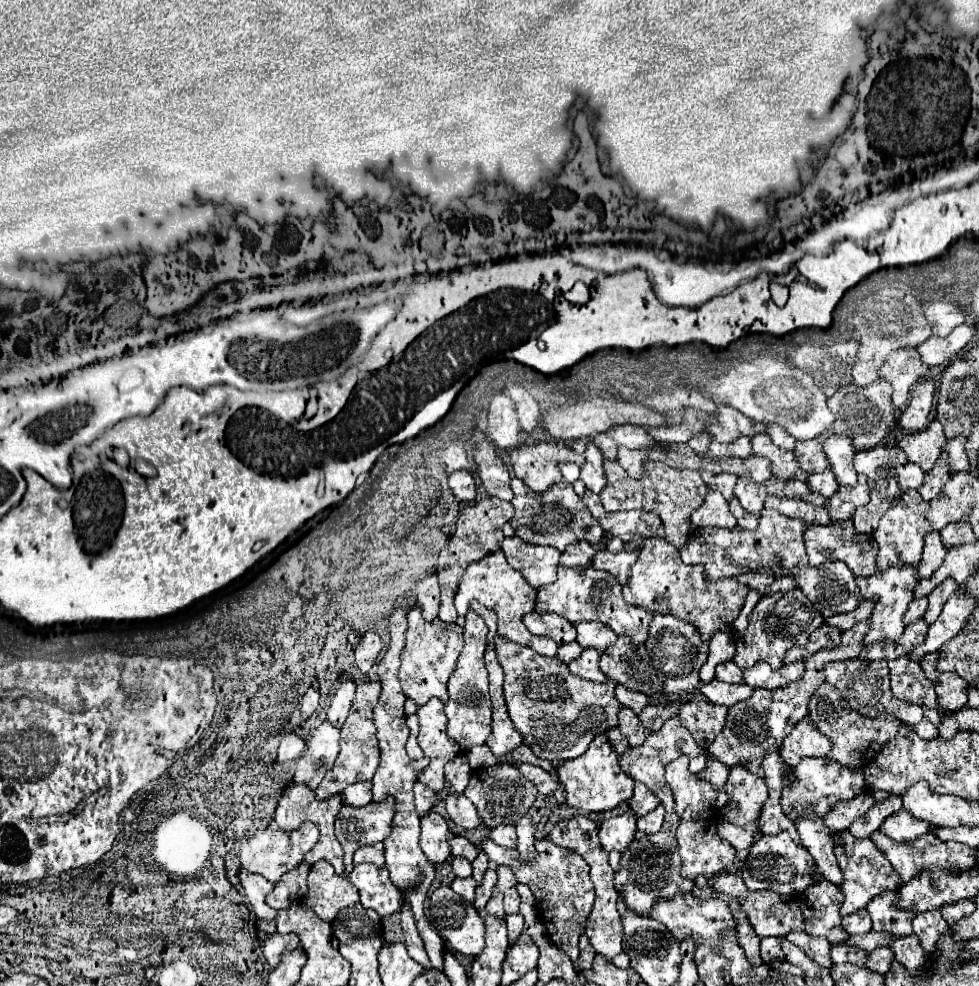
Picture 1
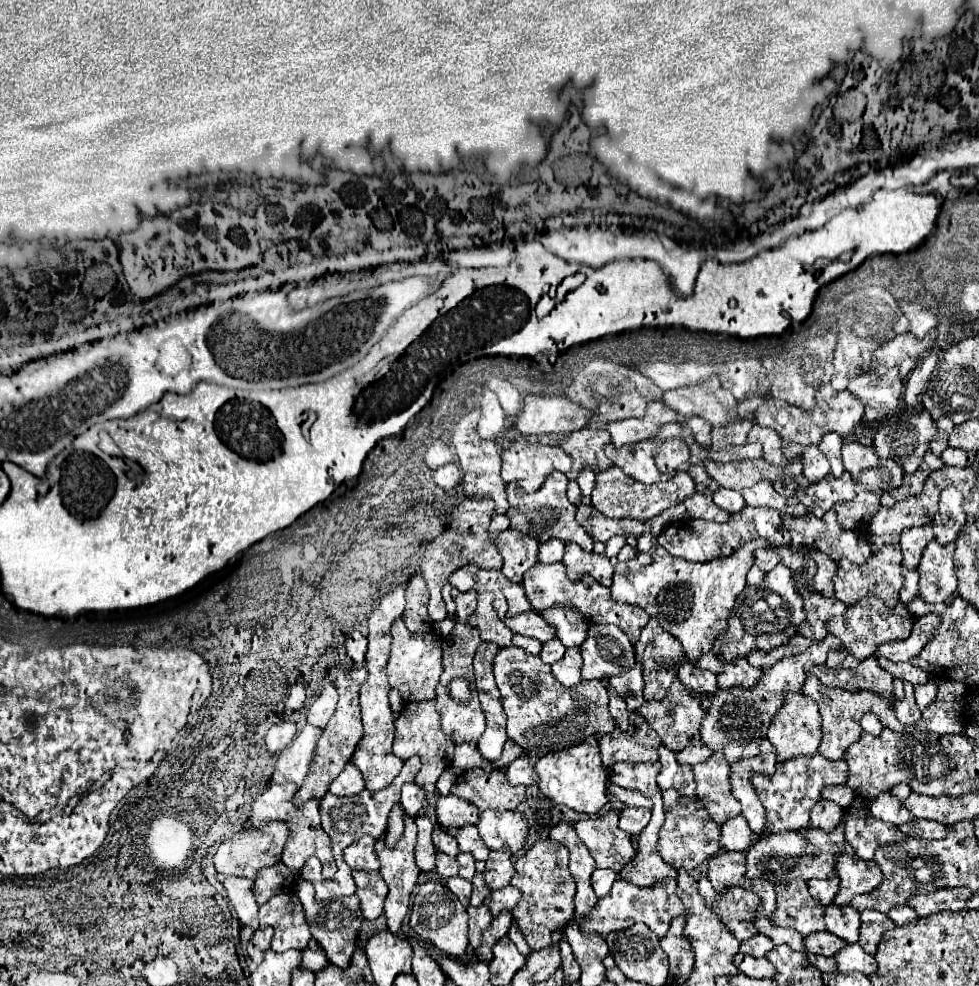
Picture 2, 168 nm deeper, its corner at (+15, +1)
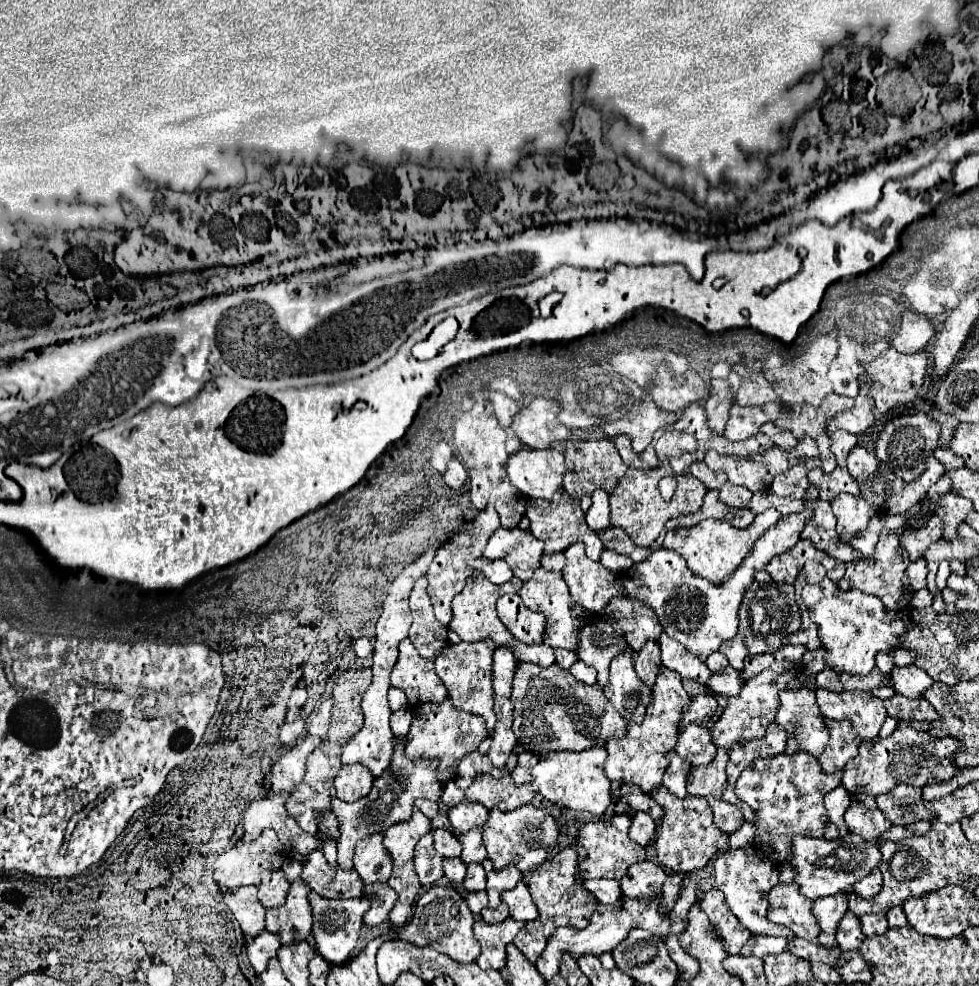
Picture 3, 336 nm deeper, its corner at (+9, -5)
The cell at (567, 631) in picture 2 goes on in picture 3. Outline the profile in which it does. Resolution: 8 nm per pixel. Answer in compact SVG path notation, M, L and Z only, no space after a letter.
M537 569L533 573L533 577L523 583L523 589L519 591L523 603L527 609L531 611L539 611L545 615L547 619L547 629L543 633L543 643L549 645L549 647L561 647L561 649L569 649L569 651L575 651L577 649L577 633L579 629L589 621L591 613L587 613L581 605L577 605L571 595L569 595L569 589L567 589L567 583L563 581L563 575L561 573L553 573L553 571L547 571L547 569Z

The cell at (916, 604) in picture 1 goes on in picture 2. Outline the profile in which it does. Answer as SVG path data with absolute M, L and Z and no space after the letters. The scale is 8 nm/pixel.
M903 567L903 577L905 577L905 585L901 587L899 603L907 605L917 597L917 579L919 579L919 575L917 575L917 571L909 571L909 569Z

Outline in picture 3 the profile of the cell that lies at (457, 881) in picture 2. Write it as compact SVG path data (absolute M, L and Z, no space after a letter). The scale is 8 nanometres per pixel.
M479 891L479 893L467 893L465 901L467 901L471 913L473 913L475 917L479 917L481 909L487 907L487 893L485 893L485 891Z

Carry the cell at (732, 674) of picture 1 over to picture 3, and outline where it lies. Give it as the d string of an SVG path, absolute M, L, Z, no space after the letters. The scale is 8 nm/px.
M711 653L711 657L707 657L705 665L711 671L723 671L729 665L729 661L727 661L727 657L723 657L723 653Z

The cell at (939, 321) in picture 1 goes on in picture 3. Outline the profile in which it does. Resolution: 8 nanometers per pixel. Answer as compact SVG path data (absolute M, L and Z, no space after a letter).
M903 311L901 315L901 329L897 337L889 343L889 347L897 349L899 353L917 353L927 347L933 337L933 323L919 313Z

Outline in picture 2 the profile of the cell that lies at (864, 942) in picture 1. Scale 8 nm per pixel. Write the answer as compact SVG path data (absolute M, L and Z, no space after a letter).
M819 931L815 935L805 937L805 949L807 953L819 953L819 955L837 955L847 943L843 939L837 939L837 935L829 935L827 931Z

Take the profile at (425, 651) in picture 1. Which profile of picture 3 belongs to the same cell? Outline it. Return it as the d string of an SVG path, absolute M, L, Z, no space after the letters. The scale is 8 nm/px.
M409 639L399 645L399 661L391 672L391 685L405 691L411 707L429 701L443 701L447 689L437 677L433 661L419 657L417 649Z

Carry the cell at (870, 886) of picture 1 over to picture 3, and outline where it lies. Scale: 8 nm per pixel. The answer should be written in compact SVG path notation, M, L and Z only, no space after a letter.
M873 869L871 875L867 875L865 879L857 881L853 885L853 893L857 893L857 897L861 897L861 899L871 899L879 893L881 887L883 887L883 877L881 877L879 869Z

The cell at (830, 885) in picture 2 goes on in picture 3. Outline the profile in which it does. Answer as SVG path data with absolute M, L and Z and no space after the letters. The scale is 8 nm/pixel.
M843 893L835 897L821 897L813 903L813 915L821 927L817 941L825 947L835 947L835 929L847 911L847 899Z

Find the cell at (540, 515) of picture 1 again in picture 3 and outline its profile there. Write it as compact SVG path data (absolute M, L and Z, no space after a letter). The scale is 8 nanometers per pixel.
M557 491L555 497L549 499L549 501L545 501L545 499L529 499L525 515L531 519L531 533L539 541L545 543L543 551L547 555L565 551L575 541L583 541L585 549L587 549L587 557L593 559L593 561L599 561L599 557L601 557L601 553L603 553L605 547L599 541L599 535L595 531L591 531L589 525L585 523L585 513L581 511L579 501L573 499L573 497L569 497L565 491Z

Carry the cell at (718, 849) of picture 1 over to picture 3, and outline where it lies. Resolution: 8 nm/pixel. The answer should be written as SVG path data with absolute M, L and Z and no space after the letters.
M663 787L655 789L651 793L651 797L665 811L665 815L659 823L659 833L655 837L655 853L657 853L657 861L663 869L667 869L669 873L685 875L685 873L705 867L709 859L713 859L725 851L727 833L719 831L713 825L711 807L707 805L707 801L703 797L687 795L685 799L679 799L673 793L669 793L669 789L663 789Z

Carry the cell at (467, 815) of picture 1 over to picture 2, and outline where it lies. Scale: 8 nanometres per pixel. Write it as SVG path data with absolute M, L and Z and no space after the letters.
M455 795L439 797L437 801L437 821L443 827L463 827L463 825L475 825L479 819L477 807L473 803L467 803Z

